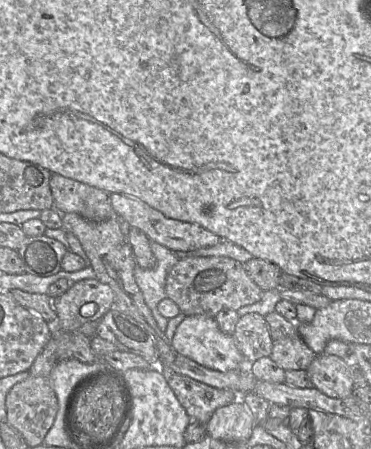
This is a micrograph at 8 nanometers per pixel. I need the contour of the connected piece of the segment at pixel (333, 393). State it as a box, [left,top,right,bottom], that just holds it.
[306,353,353,398]

